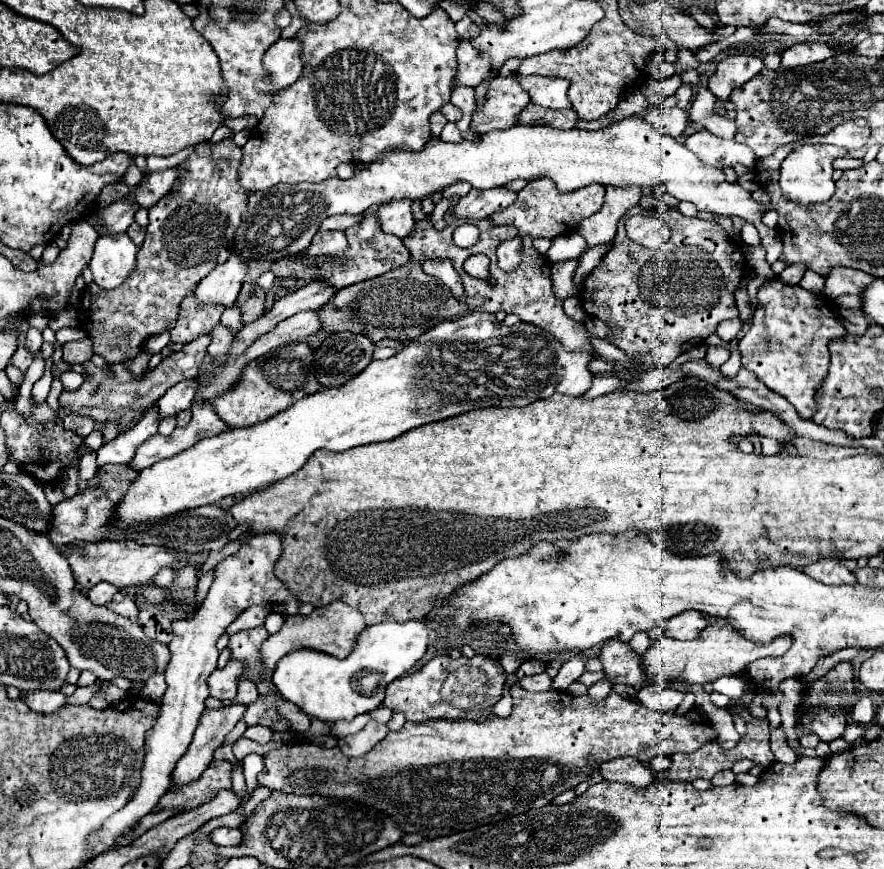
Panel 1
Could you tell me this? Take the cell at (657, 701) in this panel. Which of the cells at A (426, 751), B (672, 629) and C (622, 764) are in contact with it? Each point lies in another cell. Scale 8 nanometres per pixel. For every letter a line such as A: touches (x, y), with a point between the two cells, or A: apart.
A: touches (652, 709)
B: apart
C: apart

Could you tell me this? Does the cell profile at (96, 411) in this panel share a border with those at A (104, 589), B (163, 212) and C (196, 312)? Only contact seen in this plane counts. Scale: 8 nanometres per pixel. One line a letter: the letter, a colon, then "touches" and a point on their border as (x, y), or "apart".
A: apart
B: touches (117, 361)
C: touches (195, 338)

